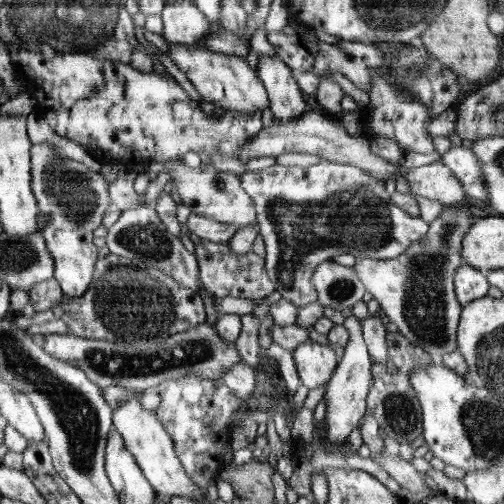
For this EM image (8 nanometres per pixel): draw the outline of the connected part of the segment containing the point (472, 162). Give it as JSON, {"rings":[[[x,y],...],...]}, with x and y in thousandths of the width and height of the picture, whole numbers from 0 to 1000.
{"rings":[[[905,290],[877,306],[875,317],[881,331],[889,331],[901,343],[901,351],[917,363],[929,391],[972,405],[968,403],[968,383],[964,383],[964,359],[956,347],[956,327],[948,323],[937,298]]]}

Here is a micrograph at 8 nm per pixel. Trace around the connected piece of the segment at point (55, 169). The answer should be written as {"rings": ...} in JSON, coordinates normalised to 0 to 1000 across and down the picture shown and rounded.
{"rings":[[[95,282],[63,290],[62,333],[63,379],[75,397],[77,419],[99,431],[95,448],[79,462],[107,514],[107,552],[129,589],[165,589],[187,558],[194,492],[183,480],[183,460],[202,444],[202,429],[218,409],[216,365],[198,341],[163,321],[139,317]]]}

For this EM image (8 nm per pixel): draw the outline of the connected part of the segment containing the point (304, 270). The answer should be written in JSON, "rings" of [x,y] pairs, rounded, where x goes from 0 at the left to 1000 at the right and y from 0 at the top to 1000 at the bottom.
{"rings":[[[639,317],[623,333],[591,333],[591,329],[540,329],[534,333],[536,345],[528,341],[514,339],[488,339],[478,349],[480,369],[484,379],[498,389],[498,395],[506,401],[508,419],[508,440],[514,450],[514,460],[520,466],[522,478],[526,480],[528,506],[526,506],[526,528],[532,540],[532,554],[536,562],[548,569],[548,579],[556,581],[560,593],[571,595],[591,609],[607,607],[611,601],[629,595],[629,581],[619,565],[619,544],[627,536],[629,524],[637,520],[659,516],[663,508],[673,504],[700,504],[704,510],[720,512],[740,512],[746,516],[766,516],[776,512],[786,512],[792,504],[798,504],[819,480],[831,478],[853,452],[851,444],[841,440],[833,431],[821,433],[806,421],[800,421],[782,401],[776,397],[778,389],[770,385],[764,373],[764,361],[754,359],[726,343],[726,339],[696,327],[675,325],[671,321],[653,321]]]}

